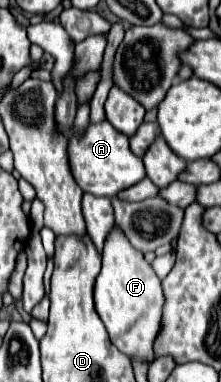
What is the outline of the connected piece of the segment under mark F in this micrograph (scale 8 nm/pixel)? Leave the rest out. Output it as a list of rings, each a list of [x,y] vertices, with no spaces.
[[[114,225],[104,243],[102,271],[94,285],[94,305],[104,321],[110,341],[128,357],[154,361],[154,337],[158,335],[162,315],[162,287],[152,265],[144,259],[144,253],[130,245],[128,237]]]

